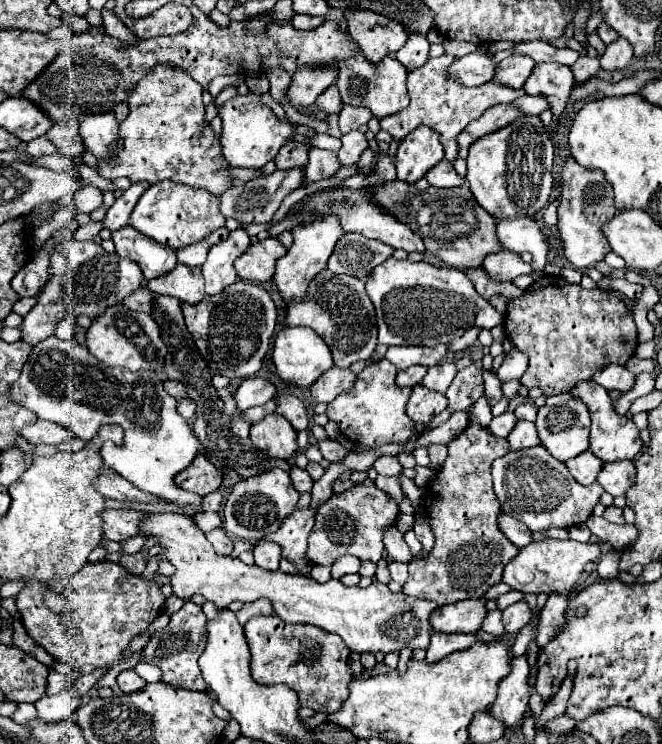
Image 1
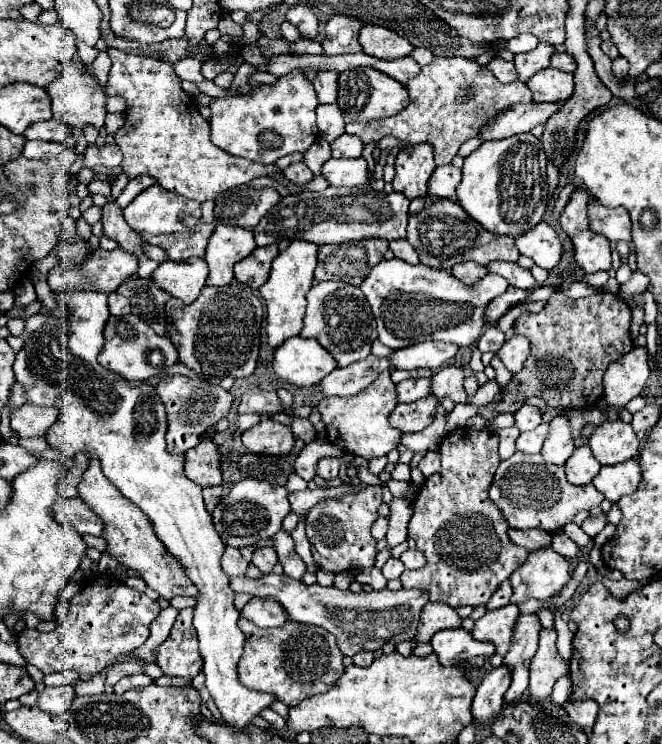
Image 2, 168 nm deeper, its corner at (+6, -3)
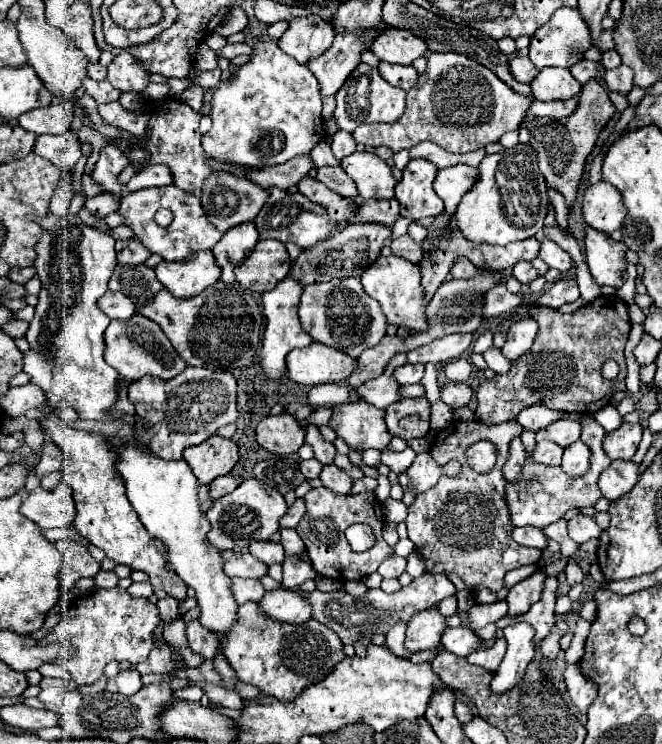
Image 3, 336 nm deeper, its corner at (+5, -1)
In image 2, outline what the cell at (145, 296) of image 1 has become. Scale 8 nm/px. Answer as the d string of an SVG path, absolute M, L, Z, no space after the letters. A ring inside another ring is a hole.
M109 293L109 309L111 315L127 315L131 311L129 301L125 301L125 297L121 297L119 293Z

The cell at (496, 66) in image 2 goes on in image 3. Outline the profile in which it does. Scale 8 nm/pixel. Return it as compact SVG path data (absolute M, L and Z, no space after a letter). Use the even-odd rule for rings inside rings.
M514 57L514 59L510 59L508 67L510 67L512 77L518 83L530 83L536 77L536 73L538 73L538 69L530 63L528 57Z

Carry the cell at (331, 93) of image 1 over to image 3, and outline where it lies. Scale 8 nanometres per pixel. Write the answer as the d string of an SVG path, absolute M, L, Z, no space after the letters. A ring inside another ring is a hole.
M372 31L368 35L366 43L358 43L358 37L350 35L350 33L336 35L332 47L326 53L322 53L318 59L310 59L306 63L306 67L314 73L314 77L320 83L322 97L330 97L340 91L346 77L360 63L360 51L370 49L368 43L374 41L374 35L378 35L378 31Z

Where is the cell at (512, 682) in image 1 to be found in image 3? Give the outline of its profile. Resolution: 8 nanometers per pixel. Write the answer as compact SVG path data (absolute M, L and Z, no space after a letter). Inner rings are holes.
M548 577L542 599L538 603L534 603L526 613L522 615L514 615L514 617L504 617L495 623L499 629L504 629L514 623L528 623L534 627L536 635L534 635L534 645L538 645L554 627L556 621L556 613L554 613L554 601L556 601L556 579Z

